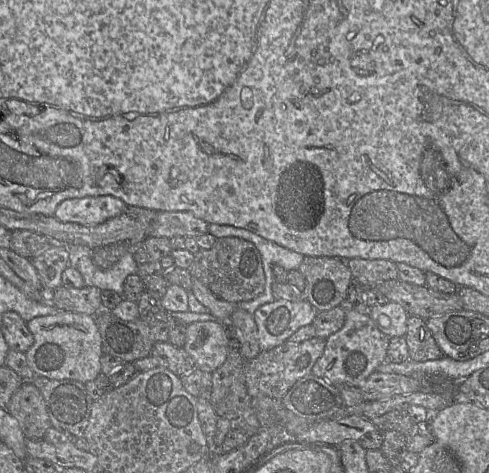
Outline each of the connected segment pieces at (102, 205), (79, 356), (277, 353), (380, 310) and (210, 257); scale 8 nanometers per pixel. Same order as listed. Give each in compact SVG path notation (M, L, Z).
M96 196L66 199L55 210L54 217L61 222L96 226L123 213L127 205L114 196Z
M57 310L50 315L35 317L26 324L34 337L34 344L25 354L29 366L36 375L49 379L77 380L87 383L95 380L102 373L102 340L94 316Z
M313 337L300 343L285 342L273 349L261 351L255 358L245 361L244 375L249 394L253 398L282 399L301 378L312 374L312 368L322 356L326 339Z
M390 301L372 306L370 312L370 317L377 328L391 338L405 336L408 316L400 304Z
M238 237L221 238L213 247L208 250L201 249L194 257L189 269L191 276L198 279L221 300L235 304L250 301L262 294L265 289L262 257L252 242Z

